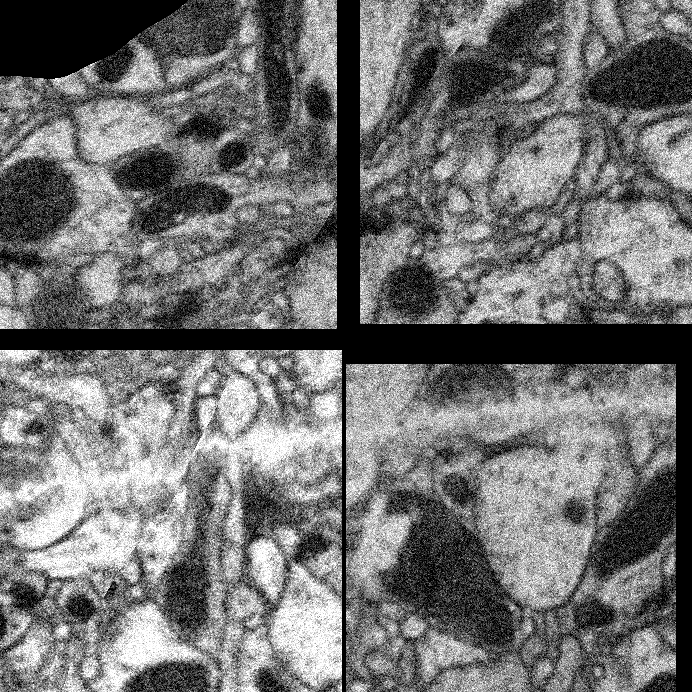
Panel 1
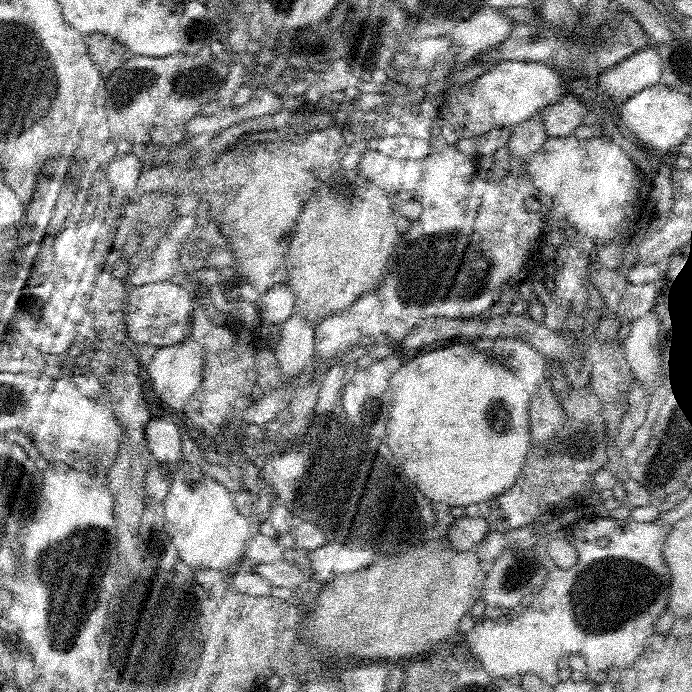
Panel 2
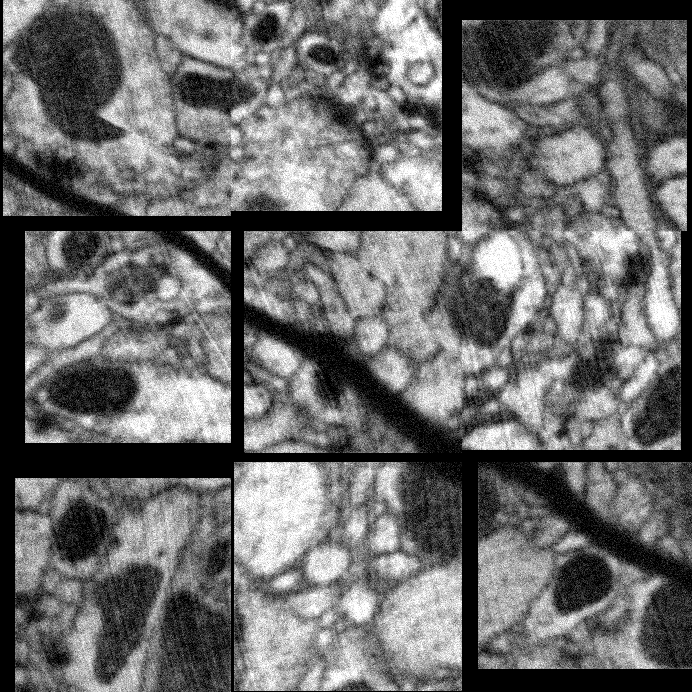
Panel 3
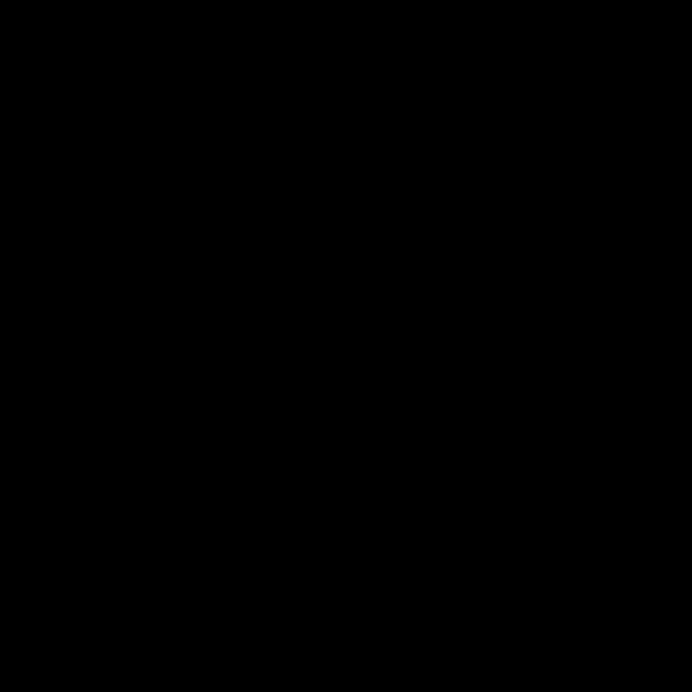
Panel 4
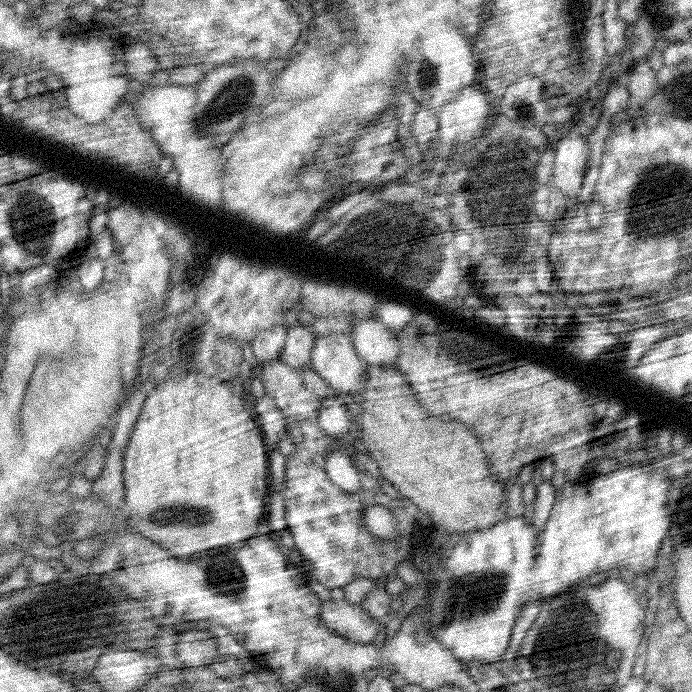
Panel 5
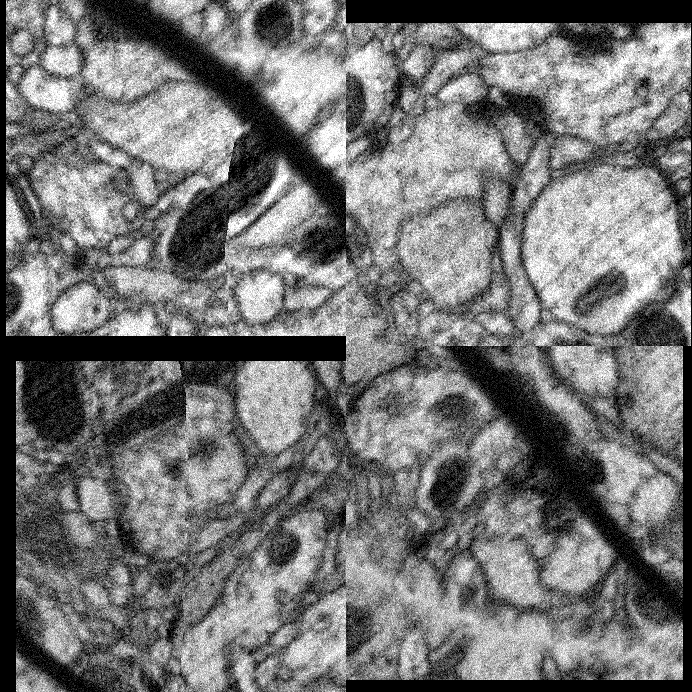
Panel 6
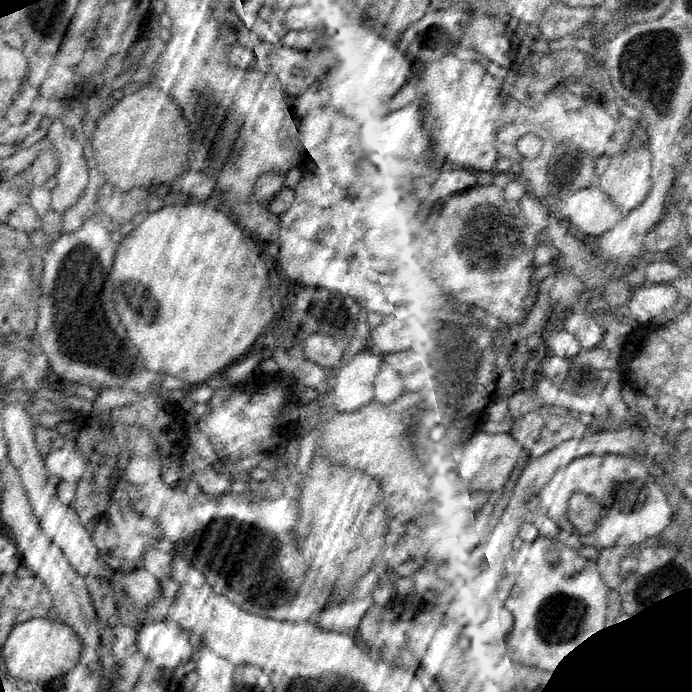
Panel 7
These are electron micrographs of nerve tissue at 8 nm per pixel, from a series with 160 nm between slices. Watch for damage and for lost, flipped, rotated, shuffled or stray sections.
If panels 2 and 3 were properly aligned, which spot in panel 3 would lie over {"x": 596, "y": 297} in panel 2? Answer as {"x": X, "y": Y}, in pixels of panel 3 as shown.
{"x": 595, "y": 353}

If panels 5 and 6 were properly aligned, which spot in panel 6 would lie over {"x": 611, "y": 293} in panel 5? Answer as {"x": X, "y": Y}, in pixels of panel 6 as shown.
{"x": 198, "y": 527}

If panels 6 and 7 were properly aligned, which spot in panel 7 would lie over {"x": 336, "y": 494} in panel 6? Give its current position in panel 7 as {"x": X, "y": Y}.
{"x": 687, "y": 531}

